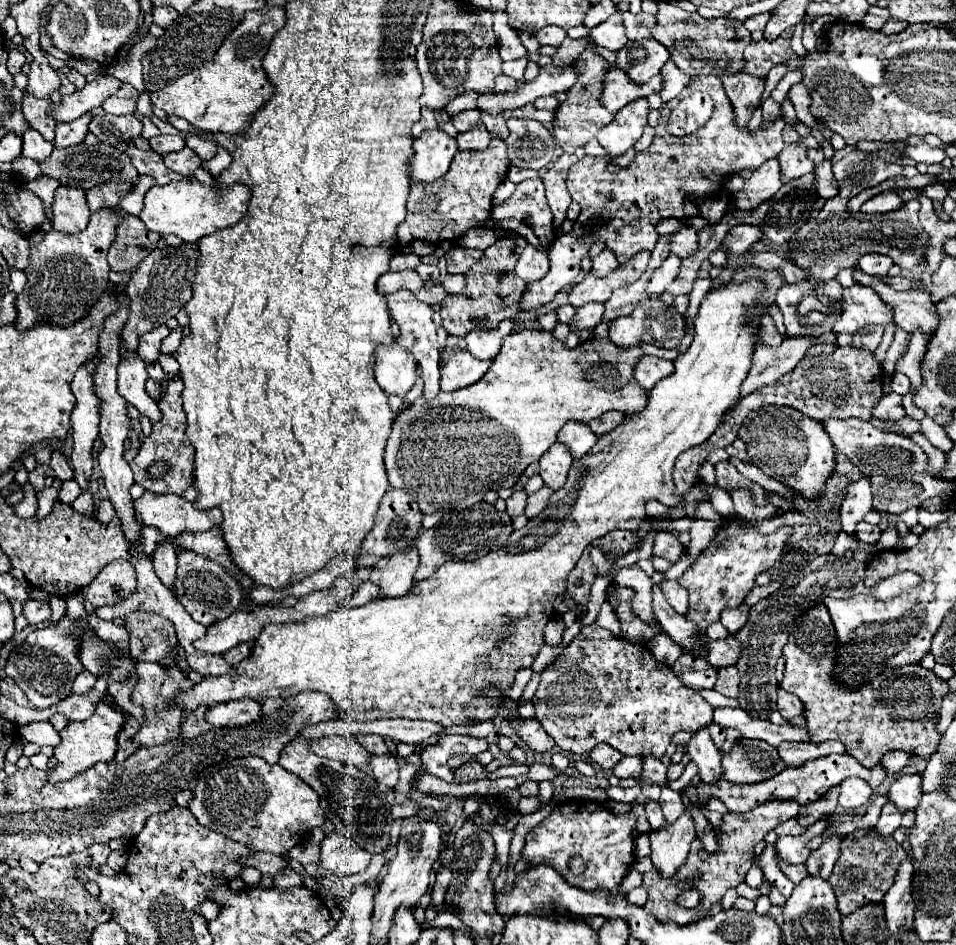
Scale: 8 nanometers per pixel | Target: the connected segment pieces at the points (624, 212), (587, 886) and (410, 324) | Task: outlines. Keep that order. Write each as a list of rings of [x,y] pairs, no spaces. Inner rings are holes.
[[[696,76],[690,82],[690,86],[706,90],[716,104],[712,118],[702,128],[698,128],[696,134],[670,134],[664,128],[666,112],[670,112],[682,99],[680,95],[664,106],[664,114],[656,126],[654,142],[644,152],[636,152],[630,166],[624,166],[620,168],[620,172],[612,174],[607,170],[605,158],[586,154],[568,170],[568,180],[566,180],[568,192],[572,200],[580,204],[580,216],[574,222],[574,232],[558,234],[556,242],[552,242],[548,250],[550,272],[542,280],[528,284],[520,300],[520,310],[540,308],[552,302],[560,290],[570,286],[578,278],[582,256],[590,250],[590,246],[596,240],[604,240],[606,246],[616,254],[620,264],[624,264],[636,252],[654,248],[658,240],[656,224],[660,220],[698,216],[698,206],[690,202],[684,194],[680,194],[678,188],[688,188],[692,192],[722,190],[724,182],[738,170],[742,168],[756,170],[760,164],[782,152],[784,148],[782,130],[786,124],[778,118],[766,130],[748,132],[746,128],[738,128],[734,122],[732,106],[722,88],[722,82],[712,82],[712,80],[720,80],[720,78]]]
[[[568,800],[552,808],[550,816],[544,818],[532,832],[526,836],[522,858],[530,866],[548,864],[552,866],[570,886],[582,890],[618,890],[622,878],[630,872],[636,862],[634,854],[634,828],[636,816],[630,812],[618,816],[606,808],[606,804],[596,800]],[[572,856],[582,856],[586,860],[586,870],[580,876],[574,876],[568,870],[568,860]]]
[[[400,290],[400,292],[394,292],[394,294],[388,294],[386,296],[386,302],[388,302],[388,310],[392,314],[392,318],[396,320],[396,324],[400,326],[400,336],[398,336],[398,344],[408,350],[418,366],[422,368],[422,380],[424,380],[424,398],[426,400],[432,400],[434,396],[438,396],[440,392],[440,366],[438,366],[438,360],[440,360],[440,354],[438,354],[438,348],[436,348],[436,326],[432,322],[432,308],[420,300],[416,300],[414,294],[410,294],[408,290]]]

